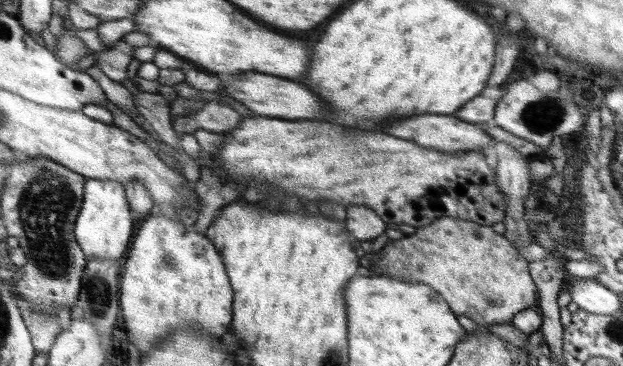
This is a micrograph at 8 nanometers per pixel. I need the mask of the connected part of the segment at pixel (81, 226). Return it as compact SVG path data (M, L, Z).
M90 179L85 183L85 202L82 206L82 212L77 222L77 237L82 245L82 250L88 260L98 258L119 259L132 238L134 228L134 216L130 210L128 194L125 192L125 186L114 179Z

